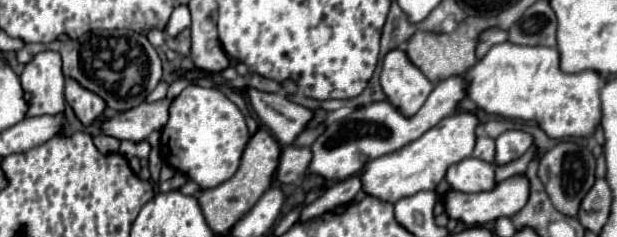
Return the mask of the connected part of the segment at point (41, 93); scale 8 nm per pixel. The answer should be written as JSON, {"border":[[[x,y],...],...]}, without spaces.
{"border":[[[42,51],[26,63],[22,75],[22,87],[30,101],[28,117],[54,115],[64,111],[64,75],[62,59],[56,51]]]}

